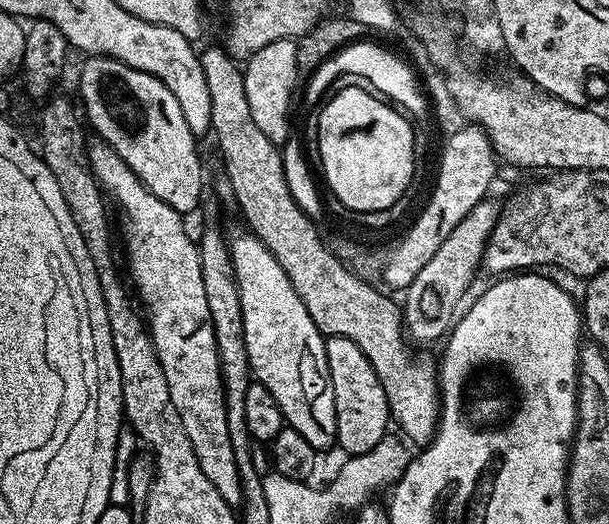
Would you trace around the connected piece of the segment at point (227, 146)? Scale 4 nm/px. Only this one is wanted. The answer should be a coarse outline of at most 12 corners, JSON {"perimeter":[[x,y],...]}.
{"perimeter":[[201,49],[234,202],[325,337],[367,355],[392,424],[437,433],[439,361],[321,242],[259,131],[243,69]]}

